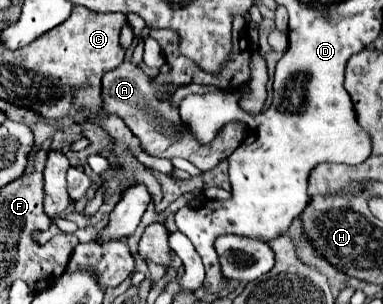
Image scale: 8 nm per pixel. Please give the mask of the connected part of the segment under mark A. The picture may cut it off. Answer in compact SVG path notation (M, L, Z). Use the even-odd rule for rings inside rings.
M123 61L119 67L105 73L101 81L101 109L109 109L109 113L115 113L121 117L127 127L139 137L141 147L155 157L183 157L191 161L199 169L213 169L219 161L227 159L243 141L243 125L233 121L227 123L221 133L215 137L209 145L199 145L193 135L187 131L187 127L179 119L179 111L169 105L169 101L157 101L155 89L151 87L151 77L147 77L139 67L131 65L129 61Z

